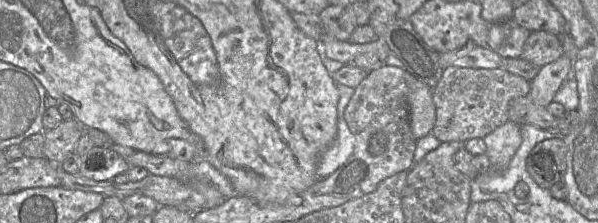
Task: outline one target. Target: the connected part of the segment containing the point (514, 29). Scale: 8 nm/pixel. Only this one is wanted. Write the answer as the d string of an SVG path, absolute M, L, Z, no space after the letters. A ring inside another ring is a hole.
M512 18L489 25L487 46L504 59L521 58L530 31Z

